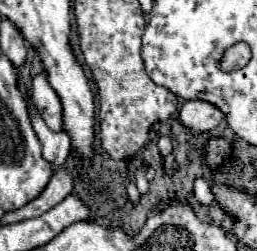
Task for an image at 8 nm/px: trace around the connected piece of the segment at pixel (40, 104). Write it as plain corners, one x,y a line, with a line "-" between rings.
39,74
33,78
29,94
31,94
33,106
37,108
37,112
41,112
41,118
45,120
45,124
49,124
49,128
55,132
63,130
61,102
59,102
59,96
55,94
55,90
49,86
45,74

